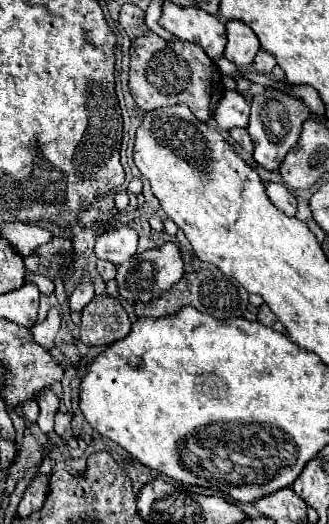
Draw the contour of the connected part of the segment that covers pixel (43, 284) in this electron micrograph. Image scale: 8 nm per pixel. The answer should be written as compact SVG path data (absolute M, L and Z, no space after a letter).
M33 274L33 276L31 276L31 280L35 280L35 282L37 282L39 292L41 292L43 296L51 296L51 294L55 292L55 284L53 284L53 280L51 280L51 278L41 276L41 274Z

